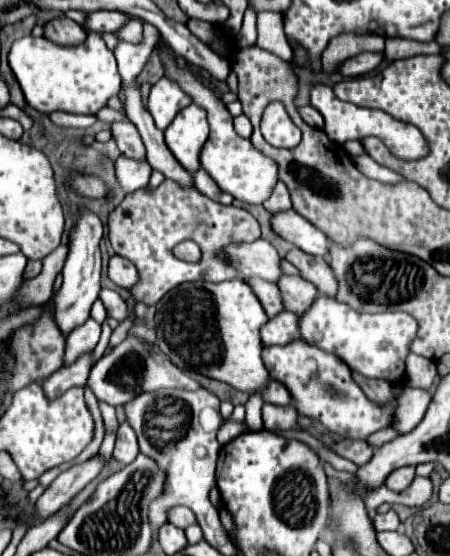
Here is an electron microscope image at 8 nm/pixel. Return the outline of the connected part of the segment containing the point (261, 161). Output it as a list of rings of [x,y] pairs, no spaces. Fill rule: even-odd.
[[[163,39],[157,41],[157,47],[161,47],[159,57],[161,57],[161,63],[163,63],[165,75],[169,75],[171,79],[177,79],[177,83],[181,83],[181,87],[185,87],[185,93],[191,97],[191,101],[197,101],[197,105],[207,111],[207,121],[209,121],[211,133],[209,133],[209,139],[207,139],[207,143],[205,143],[205,147],[201,151],[201,167],[213,177],[213,181],[219,185],[221,191],[231,193],[235,199],[239,199],[243,203],[259,205],[265,199],[269,199],[275,183],[279,181],[277,163],[273,163],[273,159],[261,155],[261,151],[257,151],[251,145],[251,141],[241,139],[235,133],[231,113],[225,109],[221,99],[217,99],[215,93],[209,87],[205,87],[187,67],[177,71],[177,61],[169,53],[167,43]]]

